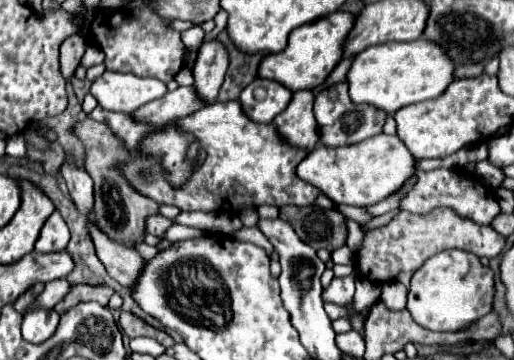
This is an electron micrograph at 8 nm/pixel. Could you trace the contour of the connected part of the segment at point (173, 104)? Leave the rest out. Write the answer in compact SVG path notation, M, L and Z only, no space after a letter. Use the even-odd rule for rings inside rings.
M180 86L174 92L166 92L166 96L138 108L138 112L134 112L132 116L136 120L164 126L174 118L180 118L180 116L200 110L202 106L206 106L206 100L202 100L202 96L198 96L194 86L186 86L186 88Z

